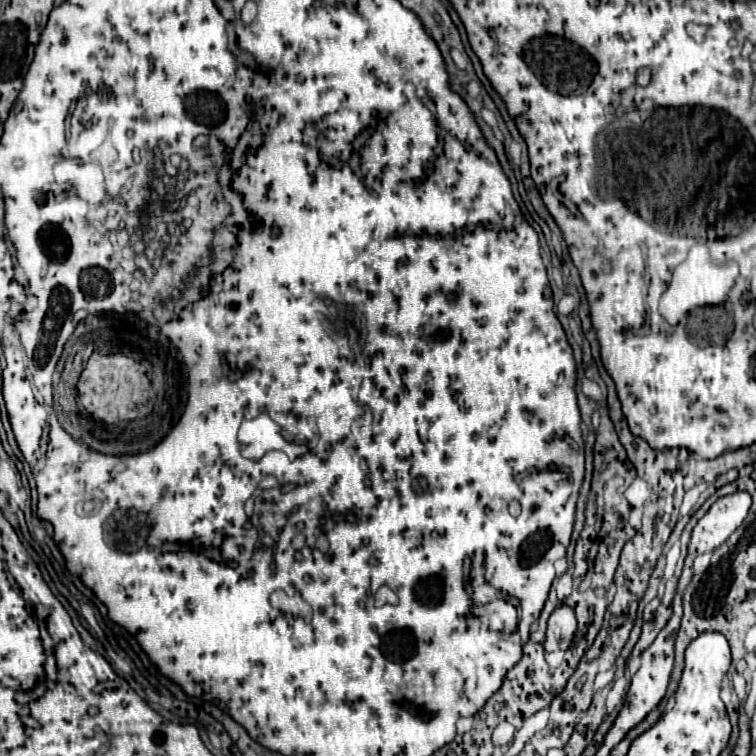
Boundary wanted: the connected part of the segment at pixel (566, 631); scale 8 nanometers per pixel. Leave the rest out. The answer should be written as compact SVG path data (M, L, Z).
M559 605L547 621L547 639L543 643L545 651L557 651L557 649L565 651L571 645L575 629L577 629L577 619L573 607Z

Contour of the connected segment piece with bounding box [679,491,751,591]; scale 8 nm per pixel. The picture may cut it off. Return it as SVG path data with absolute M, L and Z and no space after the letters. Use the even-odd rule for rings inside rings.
M737 491L731 495L719 497L711 505L711 509L697 521L691 533L689 555L685 559L683 575L679 579L679 591L683 591L683 587L691 579L691 565L695 555L717 549L743 523L749 507L751 507L751 495L747 491Z

